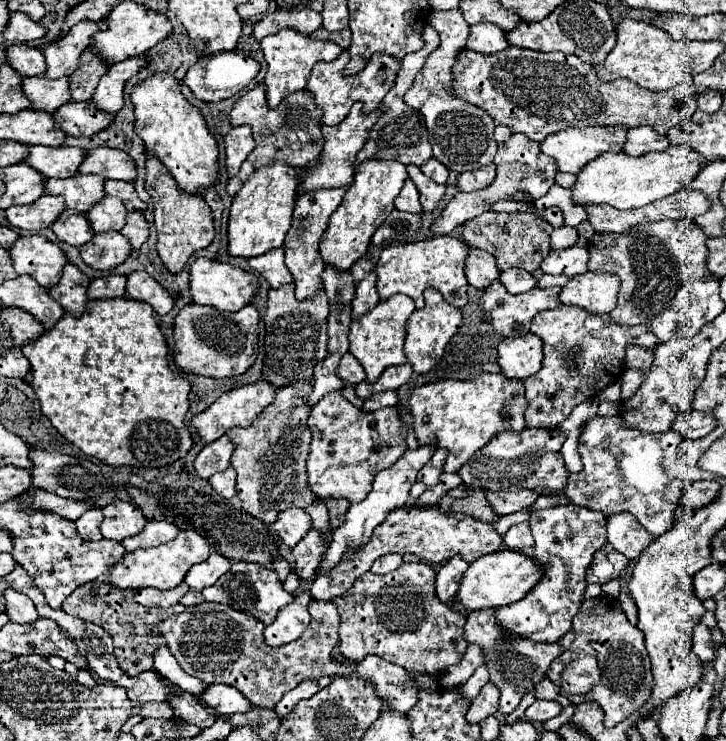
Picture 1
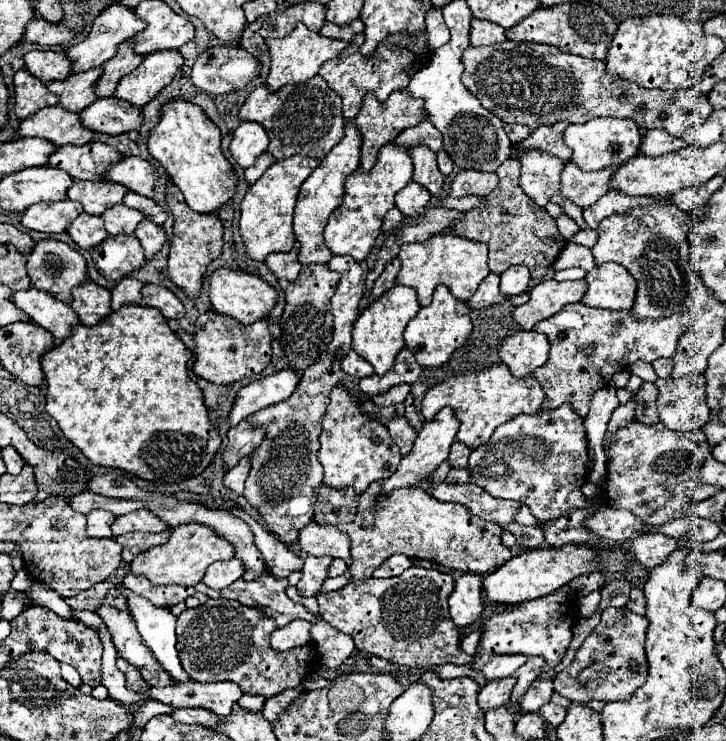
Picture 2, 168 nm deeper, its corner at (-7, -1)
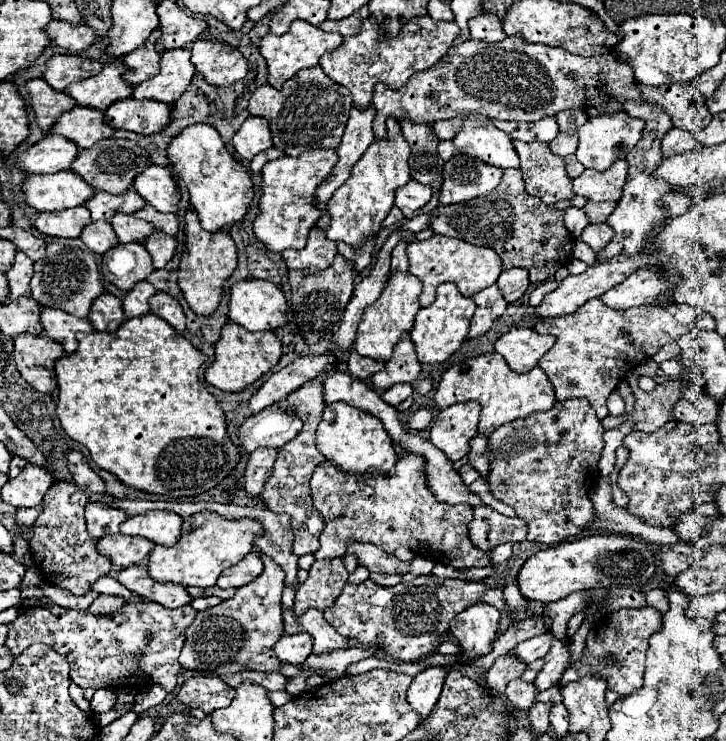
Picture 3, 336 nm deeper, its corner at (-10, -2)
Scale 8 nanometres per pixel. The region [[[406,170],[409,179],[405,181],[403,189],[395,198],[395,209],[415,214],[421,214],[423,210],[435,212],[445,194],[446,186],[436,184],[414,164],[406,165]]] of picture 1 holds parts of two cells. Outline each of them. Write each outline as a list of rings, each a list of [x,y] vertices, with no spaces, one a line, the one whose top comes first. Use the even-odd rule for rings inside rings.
[[[414,164],[406,165],[409,179],[415,183],[420,195],[421,207],[425,212],[435,212],[439,208],[439,203],[445,194],[445,185],[436,184],[431,178],[421,172],[420,167]]]
[[[411,179],[405,181],[403,189],[399,192],[397,198],[395,198],[394,205],[395,209],[403,212],[415,214],[421,214],[423,212],[419,192]]]

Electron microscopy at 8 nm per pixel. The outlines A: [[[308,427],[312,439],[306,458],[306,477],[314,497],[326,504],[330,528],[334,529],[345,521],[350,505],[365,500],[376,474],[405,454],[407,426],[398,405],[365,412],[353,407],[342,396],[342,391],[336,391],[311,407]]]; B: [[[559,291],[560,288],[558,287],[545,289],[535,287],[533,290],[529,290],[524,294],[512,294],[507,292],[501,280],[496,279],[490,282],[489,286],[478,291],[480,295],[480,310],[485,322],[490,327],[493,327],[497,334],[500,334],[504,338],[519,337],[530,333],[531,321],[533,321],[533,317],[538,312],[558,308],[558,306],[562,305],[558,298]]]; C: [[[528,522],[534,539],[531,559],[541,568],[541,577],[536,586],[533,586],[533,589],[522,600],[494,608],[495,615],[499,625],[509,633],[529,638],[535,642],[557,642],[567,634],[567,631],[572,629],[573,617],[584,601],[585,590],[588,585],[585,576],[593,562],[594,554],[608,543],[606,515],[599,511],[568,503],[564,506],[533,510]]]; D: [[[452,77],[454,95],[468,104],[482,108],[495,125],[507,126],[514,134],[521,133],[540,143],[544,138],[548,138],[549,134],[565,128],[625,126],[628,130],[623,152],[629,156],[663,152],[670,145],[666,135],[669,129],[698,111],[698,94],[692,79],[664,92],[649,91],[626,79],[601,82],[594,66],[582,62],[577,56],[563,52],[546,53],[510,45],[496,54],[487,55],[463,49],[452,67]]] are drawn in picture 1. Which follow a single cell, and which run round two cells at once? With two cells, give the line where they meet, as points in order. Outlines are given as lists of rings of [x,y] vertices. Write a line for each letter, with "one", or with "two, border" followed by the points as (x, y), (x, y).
A: two, border (324, 501), (328, 498), (336, 498), (338, 500), (343, 499), (350, 504)
B: one
C: one
D: two, border (628, 129), (638, 125), (645, 125), (665, 135)

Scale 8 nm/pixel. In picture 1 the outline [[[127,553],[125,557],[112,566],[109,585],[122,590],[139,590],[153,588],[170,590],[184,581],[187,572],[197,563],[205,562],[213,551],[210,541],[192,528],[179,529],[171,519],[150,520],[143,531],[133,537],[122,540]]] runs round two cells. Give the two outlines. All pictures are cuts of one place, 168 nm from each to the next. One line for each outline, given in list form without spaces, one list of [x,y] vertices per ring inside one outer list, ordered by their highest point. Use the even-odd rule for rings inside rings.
[[[171,519],[150,520],[143,527],[143,531],[136,536],[125,538],[125,540],[122,540],[122,544],[127,553],[142,548],[157,547],[174,540],[179,532],[181,532],[181,529]]]
[[[189,527],[181,529],[174,540],[157,547],[142,548],[126,553],[120,562],[112,566],[108,584],[118,589],[131,591],[145,588],[170,590],[184,581],[187,572],[193,565],[205,562],[211,551],[213,551],[213,547],[202,532],[198,533]]]

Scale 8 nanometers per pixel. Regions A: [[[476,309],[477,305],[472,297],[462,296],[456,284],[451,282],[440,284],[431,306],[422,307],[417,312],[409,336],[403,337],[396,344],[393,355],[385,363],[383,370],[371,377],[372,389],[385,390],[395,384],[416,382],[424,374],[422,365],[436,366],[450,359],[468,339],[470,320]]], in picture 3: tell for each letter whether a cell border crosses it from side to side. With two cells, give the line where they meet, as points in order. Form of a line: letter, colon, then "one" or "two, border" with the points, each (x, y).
A: two, border (409, 336), (416, 353), (416, 358), (422, 364)

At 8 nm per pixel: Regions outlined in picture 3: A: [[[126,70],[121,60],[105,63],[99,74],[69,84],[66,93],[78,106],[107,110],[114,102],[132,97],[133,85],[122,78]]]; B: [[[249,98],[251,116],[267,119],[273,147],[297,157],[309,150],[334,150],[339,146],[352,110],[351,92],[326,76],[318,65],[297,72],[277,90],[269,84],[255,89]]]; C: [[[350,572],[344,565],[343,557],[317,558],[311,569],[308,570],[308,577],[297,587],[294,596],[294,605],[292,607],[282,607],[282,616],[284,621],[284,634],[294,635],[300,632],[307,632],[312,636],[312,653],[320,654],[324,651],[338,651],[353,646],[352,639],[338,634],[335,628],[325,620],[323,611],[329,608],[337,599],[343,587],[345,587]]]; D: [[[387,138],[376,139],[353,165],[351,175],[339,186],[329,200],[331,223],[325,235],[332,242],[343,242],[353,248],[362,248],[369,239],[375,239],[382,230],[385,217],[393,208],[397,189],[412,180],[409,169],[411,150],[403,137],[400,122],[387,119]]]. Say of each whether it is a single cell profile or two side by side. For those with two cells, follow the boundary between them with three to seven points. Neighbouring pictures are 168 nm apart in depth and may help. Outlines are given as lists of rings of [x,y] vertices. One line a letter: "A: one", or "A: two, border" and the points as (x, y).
A: one
B: one
C: two, border (293, 606), (294, 612), (297, 615), (301, 615), (308, 608), (320, 609), (322, 611)
D: one

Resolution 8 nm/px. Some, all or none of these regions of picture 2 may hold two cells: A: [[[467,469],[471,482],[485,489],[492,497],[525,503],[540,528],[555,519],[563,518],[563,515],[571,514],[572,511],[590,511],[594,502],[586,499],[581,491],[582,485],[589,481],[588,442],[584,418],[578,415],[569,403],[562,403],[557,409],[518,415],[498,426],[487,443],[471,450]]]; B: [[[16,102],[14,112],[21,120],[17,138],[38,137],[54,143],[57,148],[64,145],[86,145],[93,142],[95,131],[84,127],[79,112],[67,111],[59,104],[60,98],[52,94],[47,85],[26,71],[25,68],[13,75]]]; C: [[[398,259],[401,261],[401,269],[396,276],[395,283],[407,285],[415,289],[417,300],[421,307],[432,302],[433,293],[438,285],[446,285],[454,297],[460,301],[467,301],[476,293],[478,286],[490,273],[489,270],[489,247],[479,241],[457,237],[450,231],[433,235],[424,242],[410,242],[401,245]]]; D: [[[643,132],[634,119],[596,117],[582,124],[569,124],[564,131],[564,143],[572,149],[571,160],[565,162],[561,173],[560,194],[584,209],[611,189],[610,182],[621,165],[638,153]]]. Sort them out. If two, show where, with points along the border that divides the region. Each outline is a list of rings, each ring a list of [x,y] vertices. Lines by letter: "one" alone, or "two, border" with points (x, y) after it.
A: one
B: two, border (59, 104), (46, 106), (21, 120)
C: one
D: two, border (570, 160), (574, 161), (584, 170), (596, 170), (614, 164), (618, 166)

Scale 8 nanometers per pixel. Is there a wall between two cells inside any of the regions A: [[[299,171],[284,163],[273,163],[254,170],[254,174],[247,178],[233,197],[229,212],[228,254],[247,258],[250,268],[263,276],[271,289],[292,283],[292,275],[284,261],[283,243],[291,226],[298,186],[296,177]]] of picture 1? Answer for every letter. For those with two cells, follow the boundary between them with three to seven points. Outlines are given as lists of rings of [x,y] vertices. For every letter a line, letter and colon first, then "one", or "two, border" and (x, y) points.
A: two, border (282, 247), (269, 249), (248, 259)

